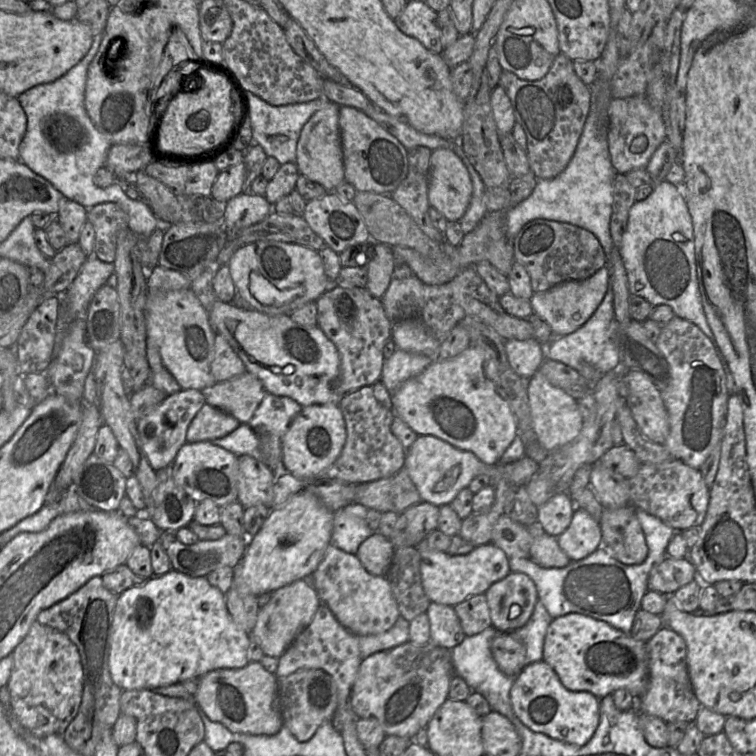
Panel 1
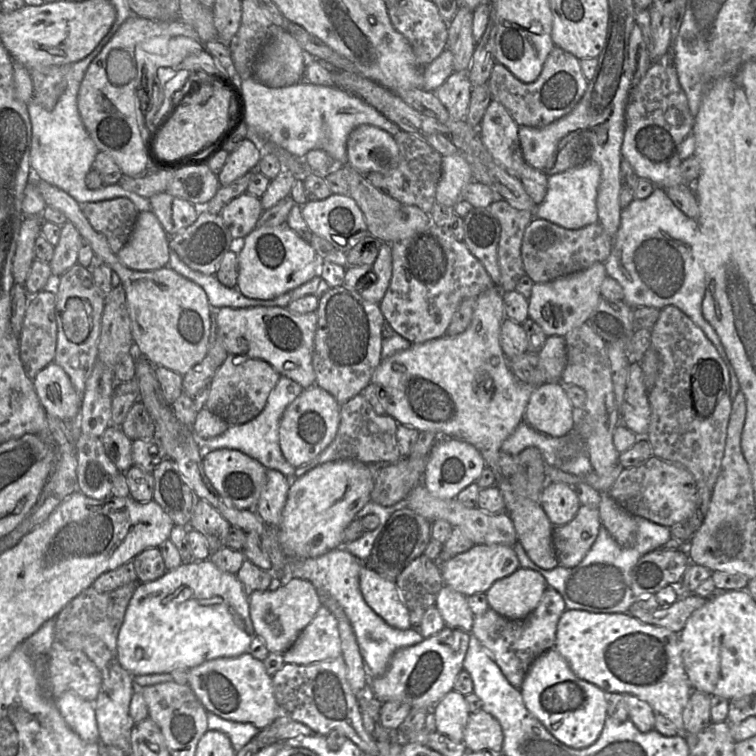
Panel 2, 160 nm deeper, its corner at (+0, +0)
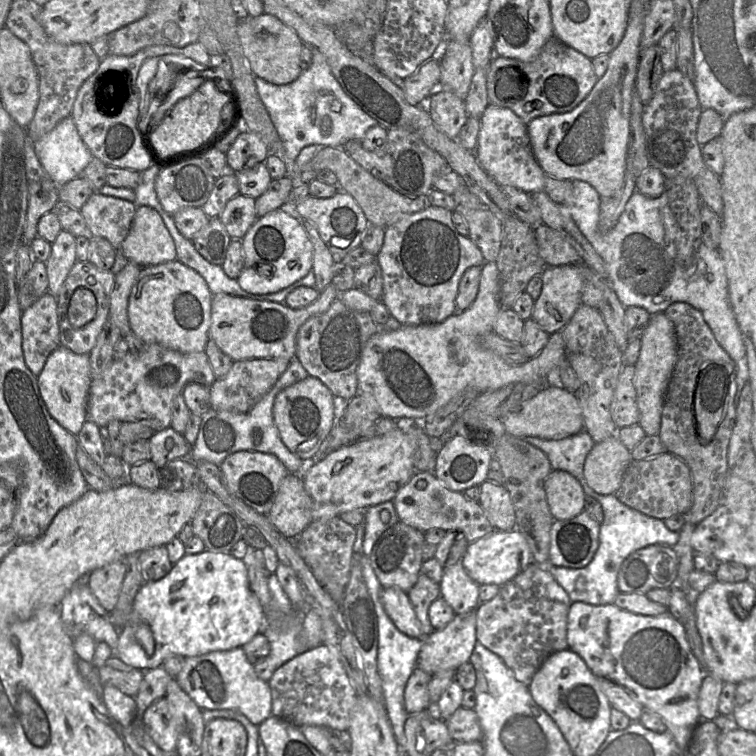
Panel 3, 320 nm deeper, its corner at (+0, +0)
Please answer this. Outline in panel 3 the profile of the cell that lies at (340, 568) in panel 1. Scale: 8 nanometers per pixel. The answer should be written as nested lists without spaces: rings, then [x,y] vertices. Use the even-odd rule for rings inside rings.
[[[383,588],[380,600],[386,614],[399,631],[409,637],[424,638],[420,623],[405,592],[399,588]]]

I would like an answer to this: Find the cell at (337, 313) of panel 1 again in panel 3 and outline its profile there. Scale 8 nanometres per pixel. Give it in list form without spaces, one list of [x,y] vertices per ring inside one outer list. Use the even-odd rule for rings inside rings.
[[[337,297],[323,313],[310,317],[299,328],[296,357],[309,376],[321,380],[339,402],[347,402],[358,394],[356,370],[366,342],[379,331],[369,312],[348,308]]]

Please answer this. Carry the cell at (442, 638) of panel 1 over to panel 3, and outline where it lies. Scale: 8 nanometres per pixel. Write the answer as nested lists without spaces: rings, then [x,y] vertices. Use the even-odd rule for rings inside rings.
[[[461,562],[445,568],[439,585],[440,597],[451,606],[455,614],[473,611],[480,604],[480,585],[469,577]]]

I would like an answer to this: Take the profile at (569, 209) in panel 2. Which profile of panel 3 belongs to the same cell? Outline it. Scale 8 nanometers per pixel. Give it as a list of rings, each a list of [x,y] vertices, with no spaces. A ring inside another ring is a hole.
[[[579,180],[571,181],[571,194],[562,203],[603,259],[609,282],[625,308],[640,306],[654,315],[664,312],[672,303],[686,302],[702,313],[715,339],[735,364],[734,404],[737,410],[742,388],[749,382],[749,372],[742,333],[729,302],[725,265],[718,250],[702,243],[689,266],[684,267],[677,262],[677,222],[670,209],[666,190],[657,198],[649,198],[635,191],[617,224],[607,234],[602,234],[598,229],[600,205],[601,197],[596,189]]]

